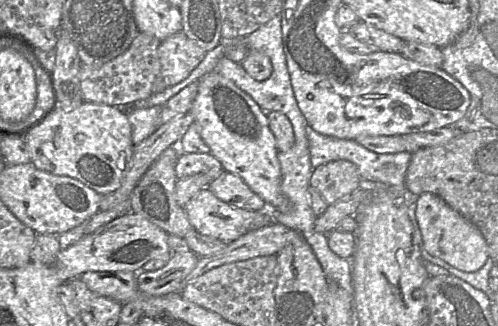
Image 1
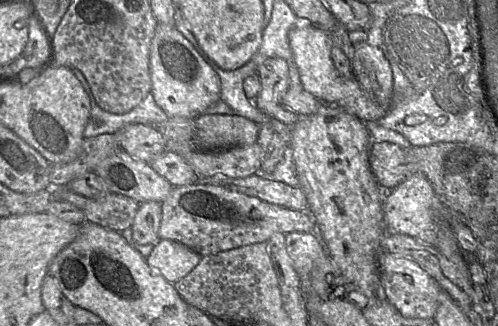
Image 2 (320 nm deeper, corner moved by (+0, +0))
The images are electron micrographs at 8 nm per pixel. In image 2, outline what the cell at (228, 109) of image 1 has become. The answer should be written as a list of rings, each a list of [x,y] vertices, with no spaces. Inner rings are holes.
[[[158,23],[150,47],[151,94],[170,117],[195,119],[220,100],[221,83],[215,70],[175,26]]]

